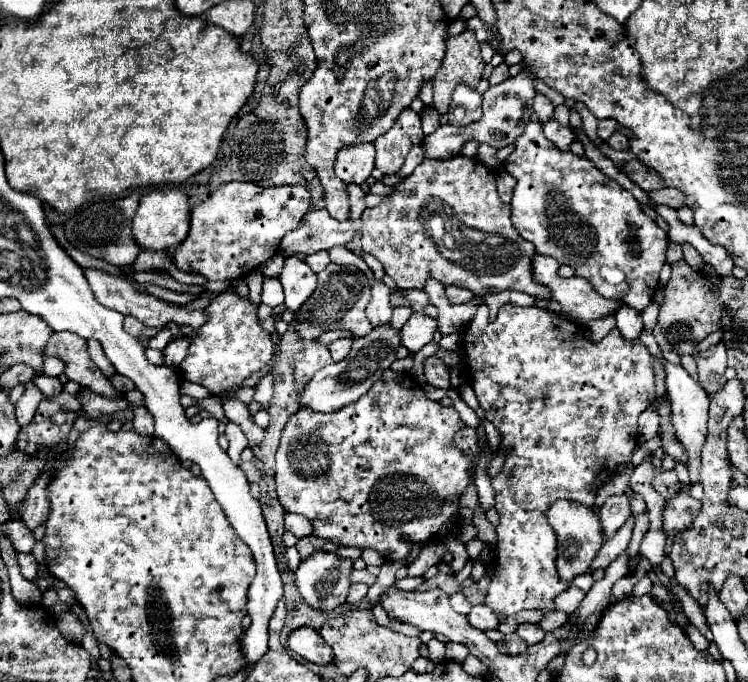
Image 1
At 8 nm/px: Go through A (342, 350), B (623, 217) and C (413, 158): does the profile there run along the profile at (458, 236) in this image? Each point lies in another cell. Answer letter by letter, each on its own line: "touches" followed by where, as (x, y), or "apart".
A: apart
B: touches (518, 231)
C: touches (414, 169)

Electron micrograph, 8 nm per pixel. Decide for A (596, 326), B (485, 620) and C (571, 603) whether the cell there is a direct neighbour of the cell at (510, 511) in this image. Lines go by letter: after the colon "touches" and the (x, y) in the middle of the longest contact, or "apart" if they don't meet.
A: touches (599, 340)
B: touches (492, 609)
C: touches (558, 595)

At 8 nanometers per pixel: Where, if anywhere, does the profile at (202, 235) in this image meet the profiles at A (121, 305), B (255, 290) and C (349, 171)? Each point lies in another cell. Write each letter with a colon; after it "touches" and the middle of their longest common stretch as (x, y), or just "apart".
A: apart
B: touches (250, 272)
C: apart

